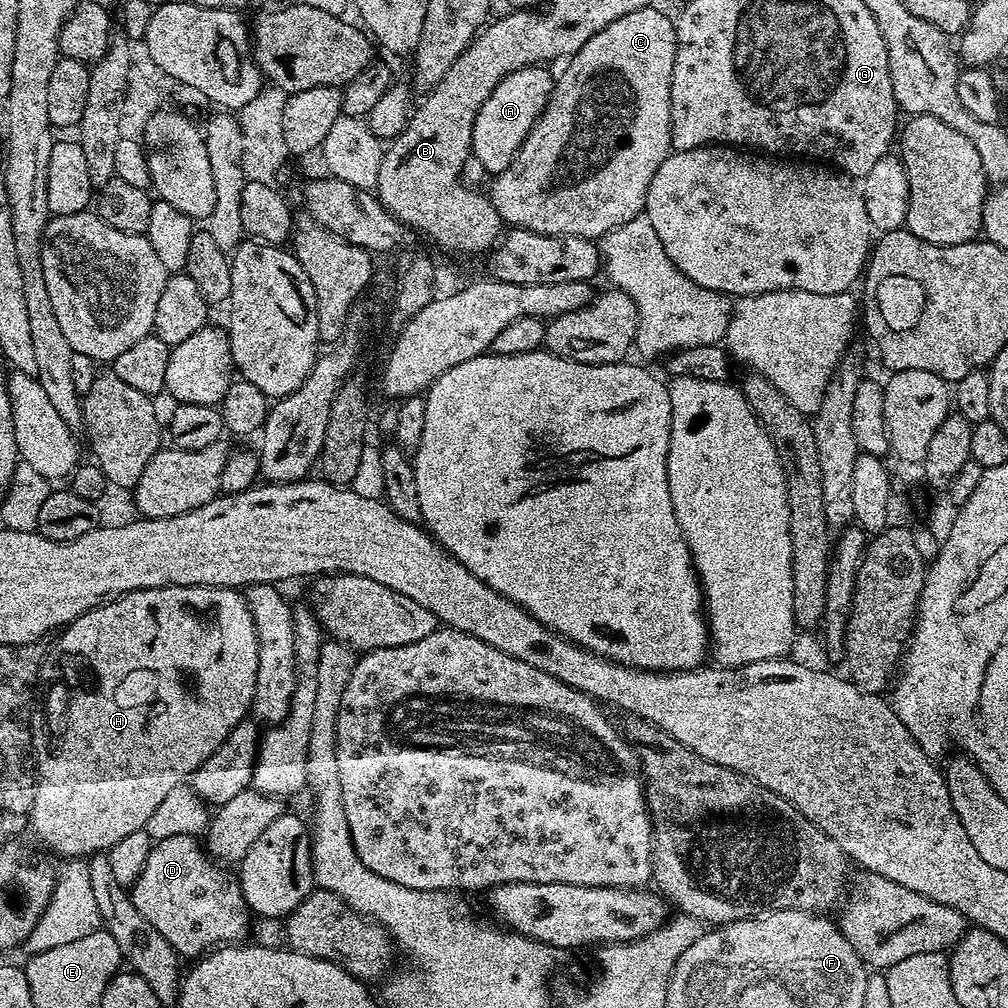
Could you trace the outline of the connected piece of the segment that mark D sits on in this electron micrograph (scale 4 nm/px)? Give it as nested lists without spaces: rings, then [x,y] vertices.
[[[162,836],[153,843],[150,858],[146,858],[146,866],[138,882],[132,884],[131,898],[142,917],[166,938],[180,958],[199,958],[221,946],[243,941],[250,932],[250,909],[244,901],[239,879],[227,871],[231,872],[208,855],[205,845],[197,837]]]

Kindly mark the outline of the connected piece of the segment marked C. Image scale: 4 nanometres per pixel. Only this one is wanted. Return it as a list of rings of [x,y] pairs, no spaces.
[[[655,6],[642,10],[634,10],[634,14],[626,14],[618,18],[618,22],[610,22],[606,30],[598,30],[594,38],[586,42],[563,65],[564,73],[555,77],[552,93],[526,142],[518,150],[514,162],[506,170],[495,173],[490,191],[490,199],[494,210],[498,210],[501,221],[513,228],[525,228],[538,234],[554,234],[555,236],[587,236],[601,238],[623,223],[630,222],[636,215],[643,213],[646,202],[646,190],[650,190],[650,178],[662,166],[664,159],[673,151],[672,123],[670,122],[670,82],[674,74],[674,58],[676,57],[676,26],[673,17],[659,12]]]

